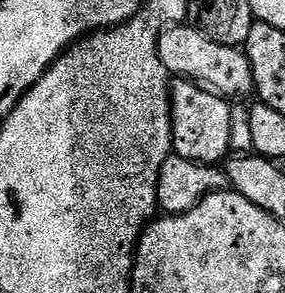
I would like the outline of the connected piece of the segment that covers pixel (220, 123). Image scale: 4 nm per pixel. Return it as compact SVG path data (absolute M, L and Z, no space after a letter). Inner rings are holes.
M175 79L169 85L171 103L171 148L174 156L202 165L219 165L232 152L230 147L231 105L218 93L186 79Z

